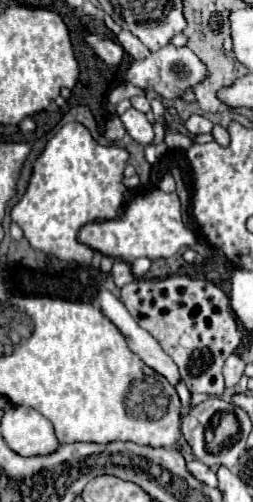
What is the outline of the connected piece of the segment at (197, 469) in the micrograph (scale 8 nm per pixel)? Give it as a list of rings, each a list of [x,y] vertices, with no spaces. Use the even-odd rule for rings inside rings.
[[[190,460],[190,462],[188,462],[188,470],[190,470],[200,482],[204,482],[206,486],[216,486],[216,484],[218,484],[214,470],[210,470],[210,468],[208,468],[204,462],[200,462],[200,460]]]

